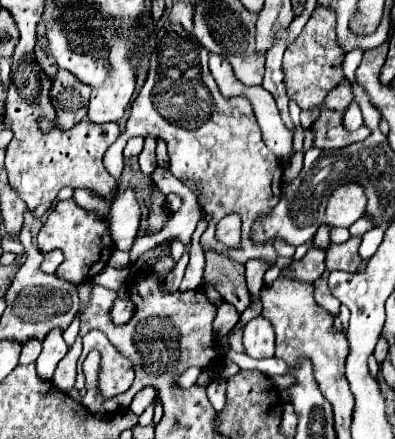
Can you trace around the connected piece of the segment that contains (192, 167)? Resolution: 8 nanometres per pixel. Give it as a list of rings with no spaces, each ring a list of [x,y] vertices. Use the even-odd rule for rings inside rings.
[[[167,20],[159,24],[149,76],[133,102],[125,132],[105,154],[105,168],[119,186],[127,140],[133,136],[163,140],[171,158],[171,174],[187,188],[197,188],[197,200],[203,212],[211,214],[207,230],[201,236],[201,246],[213,246],[217,252],[229,254],[229,258],[237,262],[247,262],[251,258],[277,260],[273,242],[269,242],[269,246],[253,246],[253,242],[249,242],[249,230],[253,218],[265,210],[273,210],[283,194],[281,160],[265,146],[251,102],[241,96],[221,96],[207,68],[207,56],[207,50],[193,36],[185,34],[181,24],[171,24]],[[231,212],[243,218],[243,236],[237,248],[223,248],[215,238],[215,226]]]

